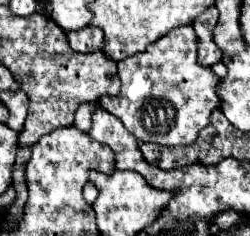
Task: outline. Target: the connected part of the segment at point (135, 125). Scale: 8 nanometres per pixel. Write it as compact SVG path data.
M192 26L170 30L148 50L118 62L122 90L118 96L100 98L100 106L122 120L132 136L140 142L164 146L192 144L198 132L208 126L210 114L220 106L216 94L218 76L196 62L196 34Z

